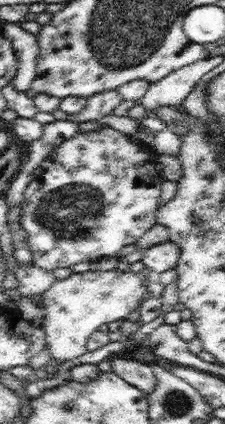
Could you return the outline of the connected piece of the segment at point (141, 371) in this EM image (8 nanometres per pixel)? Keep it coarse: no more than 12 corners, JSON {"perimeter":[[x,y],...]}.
{"perimeter":[[111,356],[113,372],[145,394],[153,392],[157,378],[149,364]]}

